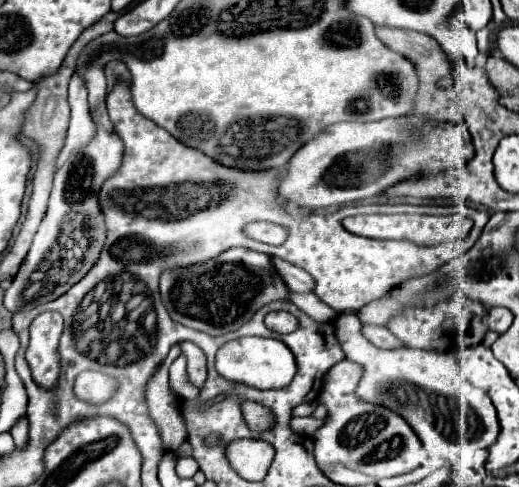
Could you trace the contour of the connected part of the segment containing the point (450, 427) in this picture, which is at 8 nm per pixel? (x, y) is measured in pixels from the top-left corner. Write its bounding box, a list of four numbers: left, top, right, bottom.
[335,312,499,462]

